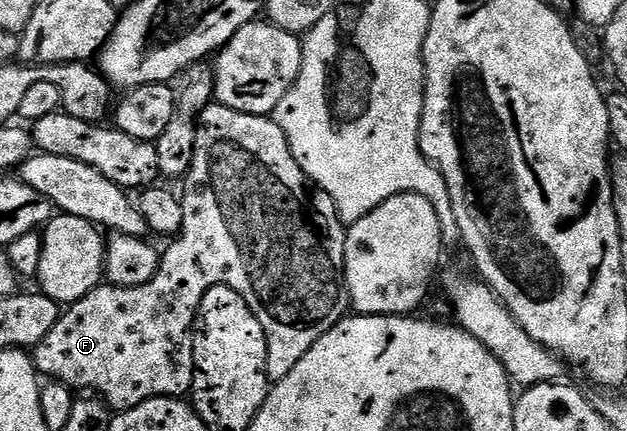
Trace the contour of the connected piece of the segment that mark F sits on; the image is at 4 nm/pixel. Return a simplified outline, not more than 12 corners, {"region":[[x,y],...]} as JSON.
{"region":[[213,102],[184,228],[31,352],[113,412],[191,392],[233,287],[286,377],[350,311],[346,225],[275,118]]}

